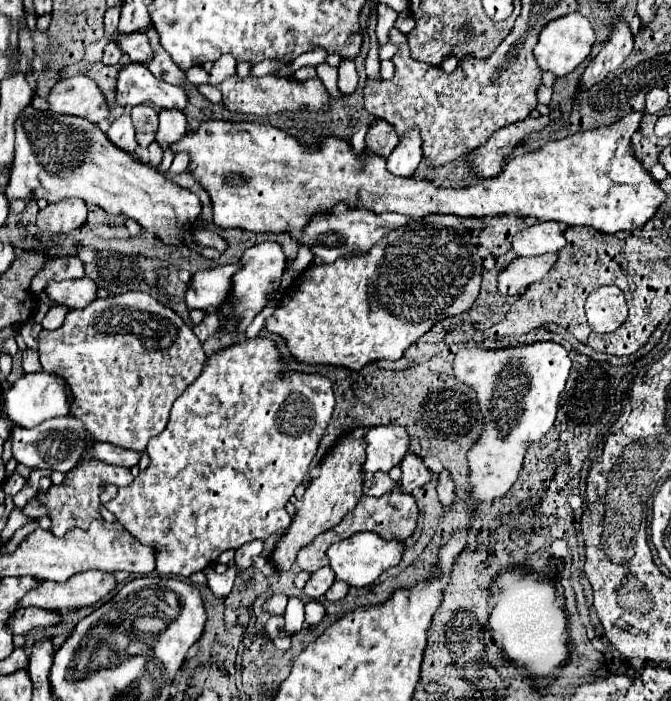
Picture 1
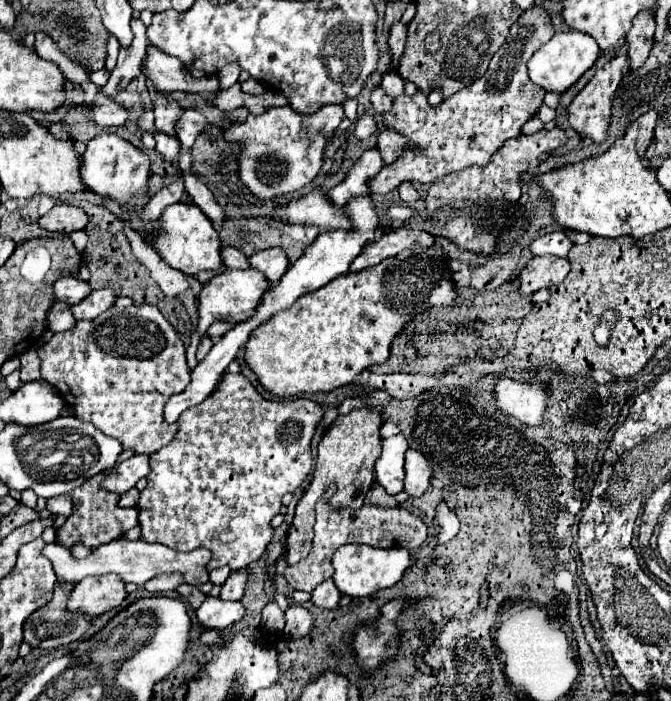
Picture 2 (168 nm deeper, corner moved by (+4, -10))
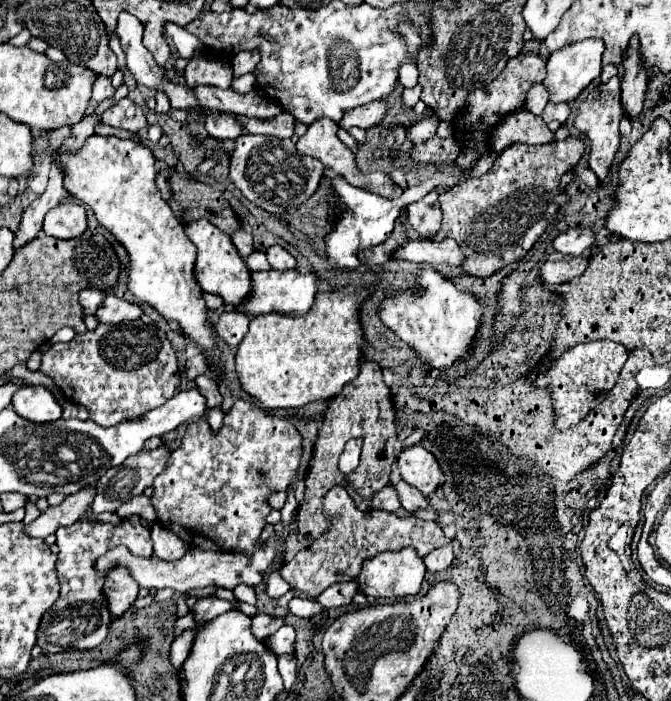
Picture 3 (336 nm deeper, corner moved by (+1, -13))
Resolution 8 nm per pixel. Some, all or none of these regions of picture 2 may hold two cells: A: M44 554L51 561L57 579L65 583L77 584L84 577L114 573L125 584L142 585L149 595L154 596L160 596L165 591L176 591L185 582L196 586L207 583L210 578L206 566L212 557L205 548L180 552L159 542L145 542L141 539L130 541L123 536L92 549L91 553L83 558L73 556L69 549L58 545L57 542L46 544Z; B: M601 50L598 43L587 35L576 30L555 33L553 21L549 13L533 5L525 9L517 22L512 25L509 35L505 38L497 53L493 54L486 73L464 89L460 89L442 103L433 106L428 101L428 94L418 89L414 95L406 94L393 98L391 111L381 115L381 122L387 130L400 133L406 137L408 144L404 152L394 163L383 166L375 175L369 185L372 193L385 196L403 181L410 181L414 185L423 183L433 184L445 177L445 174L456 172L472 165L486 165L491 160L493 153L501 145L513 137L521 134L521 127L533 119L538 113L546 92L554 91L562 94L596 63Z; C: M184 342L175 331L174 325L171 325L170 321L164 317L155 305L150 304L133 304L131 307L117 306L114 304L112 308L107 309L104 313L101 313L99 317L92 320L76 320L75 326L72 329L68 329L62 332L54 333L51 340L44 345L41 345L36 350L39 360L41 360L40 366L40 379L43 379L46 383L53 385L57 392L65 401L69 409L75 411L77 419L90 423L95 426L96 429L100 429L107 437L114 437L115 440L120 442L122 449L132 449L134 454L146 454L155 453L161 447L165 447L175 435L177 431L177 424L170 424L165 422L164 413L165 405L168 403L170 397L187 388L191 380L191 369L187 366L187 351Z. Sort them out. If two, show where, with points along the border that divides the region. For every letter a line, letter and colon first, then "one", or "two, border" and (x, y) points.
A: two, border (186, 581), (177, 571), (174, 571), (155, 575), (142, 585)
B: two, border (555, 33), (527, 62), (528, 76), (545, 92)
C: one

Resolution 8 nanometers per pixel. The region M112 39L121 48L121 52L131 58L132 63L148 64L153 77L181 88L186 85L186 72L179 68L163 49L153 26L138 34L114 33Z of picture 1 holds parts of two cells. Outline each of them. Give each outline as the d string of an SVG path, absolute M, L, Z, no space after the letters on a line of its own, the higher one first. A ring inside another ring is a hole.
M153 26L145 30L145 33L149 36L151 45L155 49L155 58L148 62L148 69L153 74L153 77L164 81L164 83L184 88L187 82L186 72L179 68L167 51L163 49Z
M145 32L127 35L114 33L112 39L121 48L121 52L126 53L131 58L132 63L148 64L155 58L155 49Z

